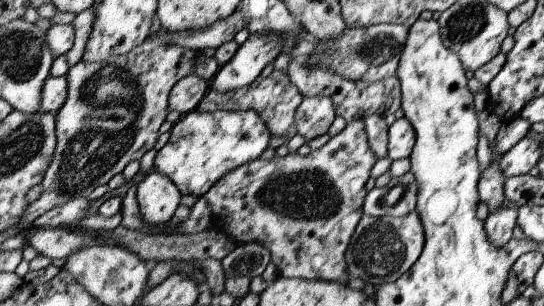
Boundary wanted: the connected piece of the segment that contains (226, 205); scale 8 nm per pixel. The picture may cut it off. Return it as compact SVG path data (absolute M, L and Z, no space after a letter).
M350 121L344 129L316 151L303 157L288 153L270 160L258 158L226 173L204 195L211 204L215 228L223 231L238 244L260 243L271 254L279 276L287 279L334 281L346 285L351 277L347 272L345 252L354 229L363 217L366 181L377 158L370 148L364 121Z

